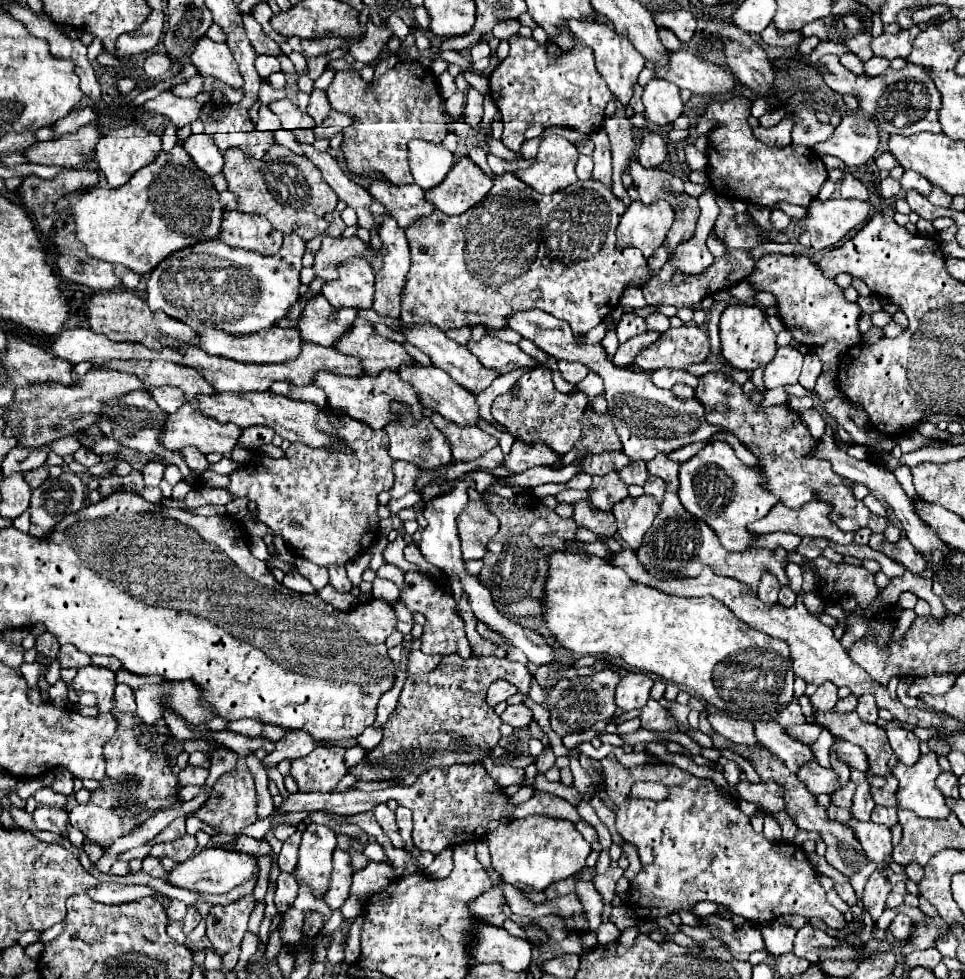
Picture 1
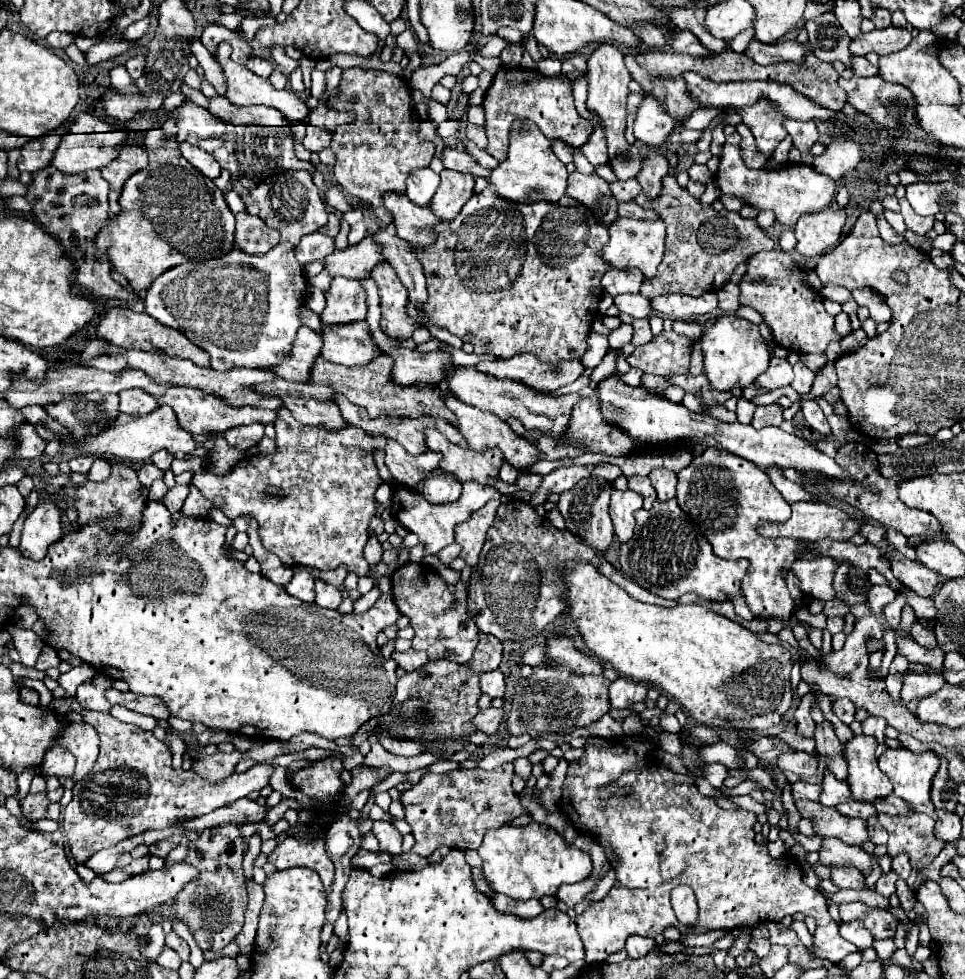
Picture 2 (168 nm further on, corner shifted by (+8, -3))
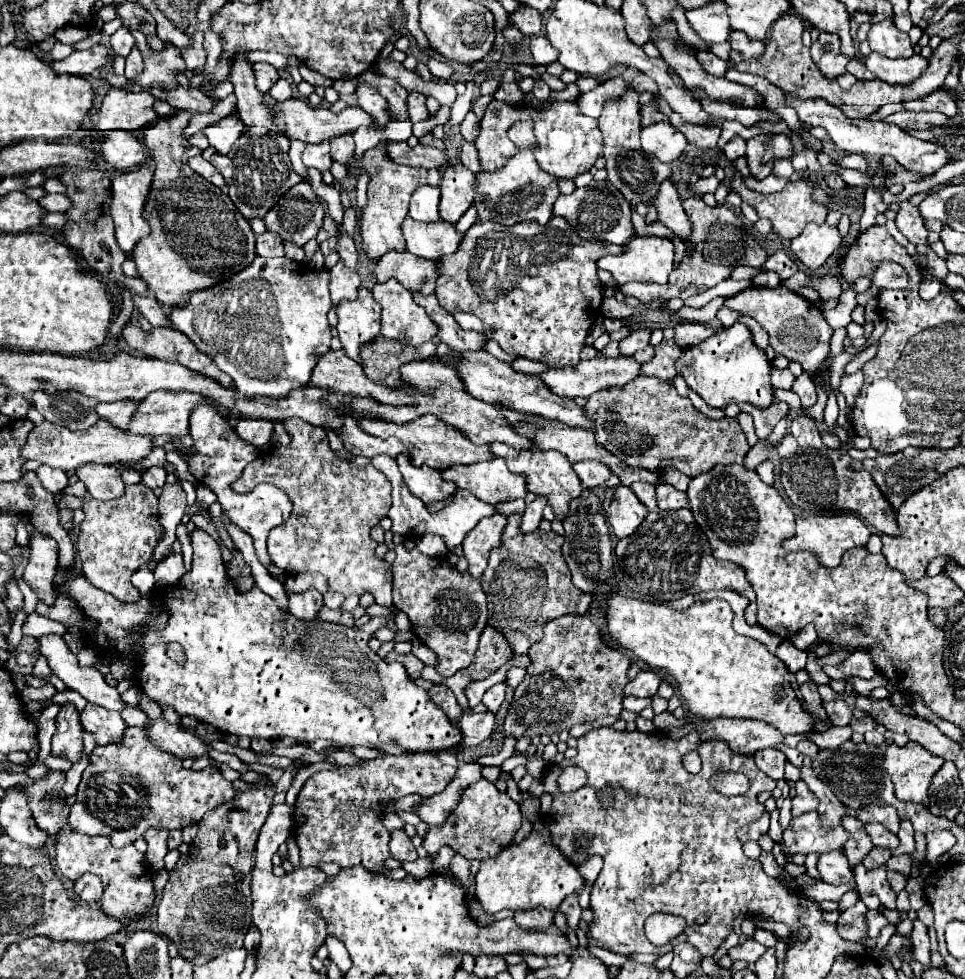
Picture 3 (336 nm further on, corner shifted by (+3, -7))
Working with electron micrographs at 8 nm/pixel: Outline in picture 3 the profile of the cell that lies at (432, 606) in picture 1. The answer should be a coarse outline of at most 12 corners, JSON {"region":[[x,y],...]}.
{"region":[[396,545],[394,607],[452,677],[488,623],[482,585]]}

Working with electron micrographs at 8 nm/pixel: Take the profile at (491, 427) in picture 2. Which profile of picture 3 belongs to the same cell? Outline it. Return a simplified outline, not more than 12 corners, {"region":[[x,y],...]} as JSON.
{"region":[[492,443],[564,523],[580,479],[558,451]]}

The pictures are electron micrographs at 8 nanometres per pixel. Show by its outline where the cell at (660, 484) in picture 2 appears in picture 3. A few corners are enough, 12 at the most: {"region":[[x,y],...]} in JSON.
{"region":[[672,485],[656,487],[658,507],[662,511],[688,509],[686,493]]}

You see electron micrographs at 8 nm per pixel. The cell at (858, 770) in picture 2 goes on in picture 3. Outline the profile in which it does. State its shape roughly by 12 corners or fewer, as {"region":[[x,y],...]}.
{"region":[[884,803],[860,809],[864,823],[882,823],[898,833],[898,813]]}

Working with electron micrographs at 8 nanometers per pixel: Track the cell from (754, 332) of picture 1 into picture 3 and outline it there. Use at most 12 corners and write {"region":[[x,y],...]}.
{"region":[[740,323],[676,367],[710,407],[774,401],[770,361]]}

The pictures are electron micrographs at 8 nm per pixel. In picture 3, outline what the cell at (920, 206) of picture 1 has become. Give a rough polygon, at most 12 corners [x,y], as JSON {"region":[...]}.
{"region":[[900,203],[896,225],[910,243],[926,245],[928,231],[920,211]]}

